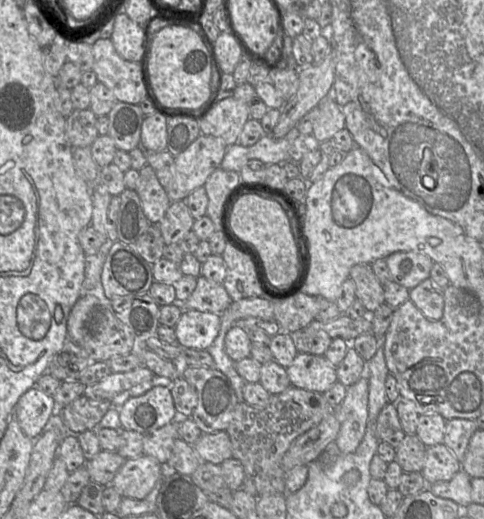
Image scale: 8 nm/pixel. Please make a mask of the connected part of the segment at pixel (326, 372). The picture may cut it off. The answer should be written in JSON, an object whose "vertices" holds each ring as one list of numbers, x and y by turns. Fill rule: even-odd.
{"vertices":[[298,353,286,372,291,386,324,393,337,382,336,367,324,355]]}

